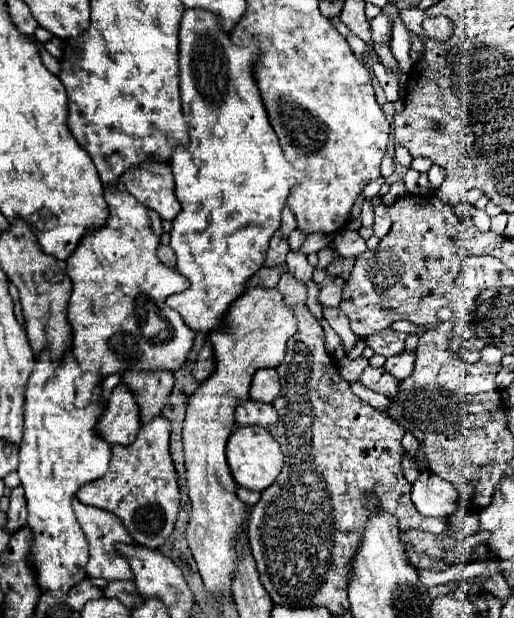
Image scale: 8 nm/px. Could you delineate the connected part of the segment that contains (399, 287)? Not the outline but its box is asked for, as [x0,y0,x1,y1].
[339,195,487,350]

